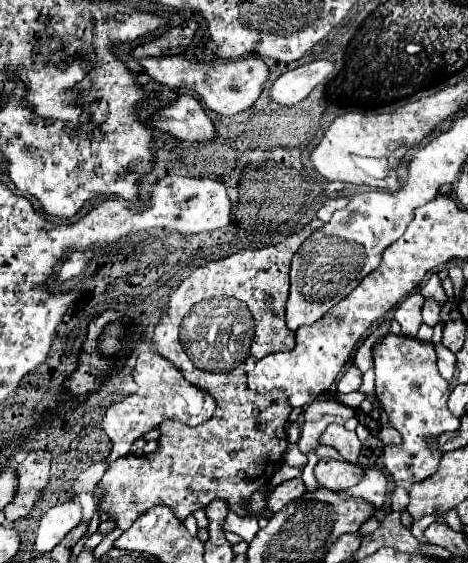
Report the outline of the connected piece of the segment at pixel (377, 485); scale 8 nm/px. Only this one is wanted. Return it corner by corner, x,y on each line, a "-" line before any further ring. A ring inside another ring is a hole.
368,467
364,471
362,481
356,487
352,487
352,489
348,489
344,493
350,495
350,497
366,499
368,503
372,503
378,509
384,503
386,489
388,489
388,477
384,475
384,471
376,469
376,467

